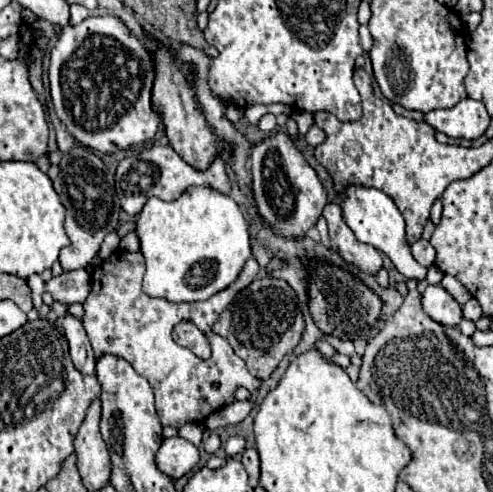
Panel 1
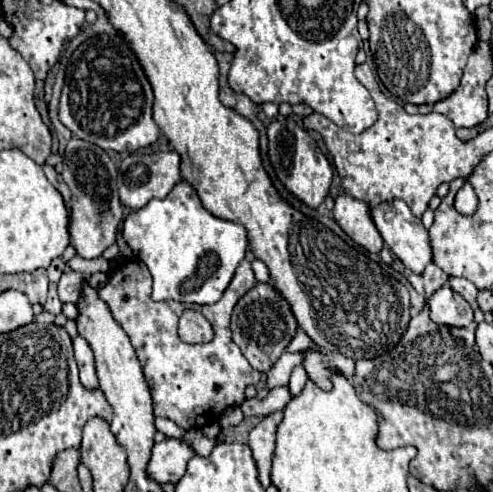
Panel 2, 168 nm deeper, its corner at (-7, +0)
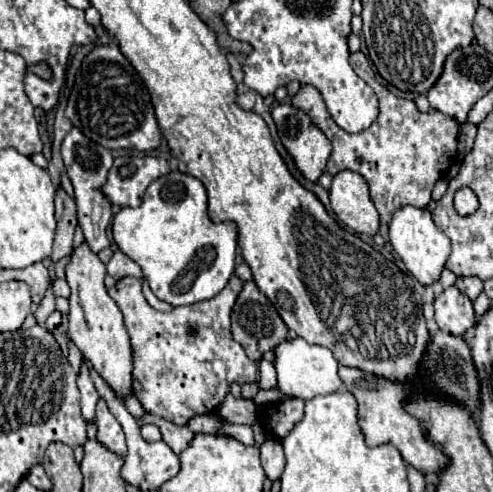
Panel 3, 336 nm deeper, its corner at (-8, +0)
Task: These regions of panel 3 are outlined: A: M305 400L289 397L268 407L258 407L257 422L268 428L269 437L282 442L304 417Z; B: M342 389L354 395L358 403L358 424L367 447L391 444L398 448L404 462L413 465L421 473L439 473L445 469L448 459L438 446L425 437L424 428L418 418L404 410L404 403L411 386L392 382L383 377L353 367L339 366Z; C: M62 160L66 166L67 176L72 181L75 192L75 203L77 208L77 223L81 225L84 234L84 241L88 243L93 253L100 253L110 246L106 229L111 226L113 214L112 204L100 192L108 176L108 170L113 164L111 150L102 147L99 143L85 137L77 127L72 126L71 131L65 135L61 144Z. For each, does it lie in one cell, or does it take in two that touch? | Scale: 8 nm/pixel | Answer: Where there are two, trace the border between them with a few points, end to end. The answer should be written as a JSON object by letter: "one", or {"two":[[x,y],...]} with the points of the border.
{"A":"one","B":"one","C":"one"}

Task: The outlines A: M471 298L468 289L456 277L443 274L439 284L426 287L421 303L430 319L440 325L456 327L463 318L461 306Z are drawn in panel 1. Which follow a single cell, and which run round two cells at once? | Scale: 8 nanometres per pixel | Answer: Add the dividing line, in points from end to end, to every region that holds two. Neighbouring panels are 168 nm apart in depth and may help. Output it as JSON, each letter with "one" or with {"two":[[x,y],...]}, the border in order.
{"A":{"two":[[438,284],[450,294],[461,305]]}}

